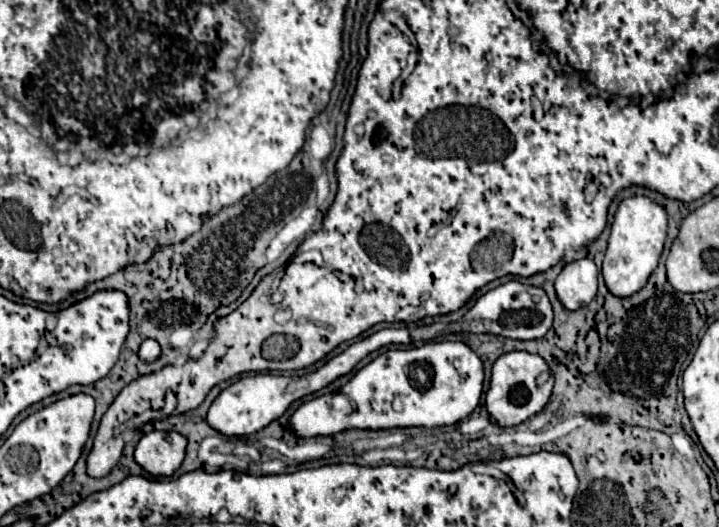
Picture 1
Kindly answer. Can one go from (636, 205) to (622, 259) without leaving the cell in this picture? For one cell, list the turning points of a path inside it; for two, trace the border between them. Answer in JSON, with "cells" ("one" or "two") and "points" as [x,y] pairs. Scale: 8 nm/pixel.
{"cells":"one","points":[[628,246]]}

